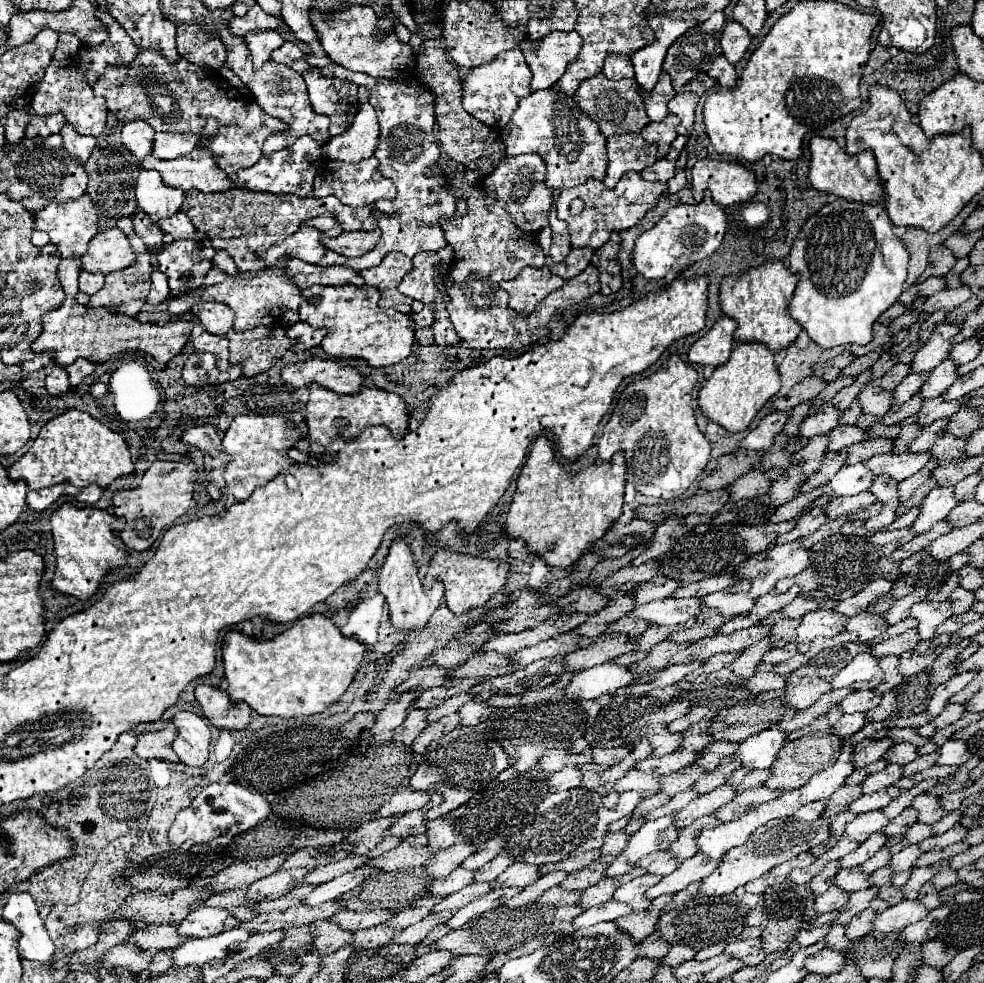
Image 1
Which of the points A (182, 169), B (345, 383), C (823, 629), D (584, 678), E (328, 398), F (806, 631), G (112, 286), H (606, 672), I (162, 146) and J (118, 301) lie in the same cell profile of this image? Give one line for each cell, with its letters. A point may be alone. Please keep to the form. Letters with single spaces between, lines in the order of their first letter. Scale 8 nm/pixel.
A
B
C F
D H
E
G J
I

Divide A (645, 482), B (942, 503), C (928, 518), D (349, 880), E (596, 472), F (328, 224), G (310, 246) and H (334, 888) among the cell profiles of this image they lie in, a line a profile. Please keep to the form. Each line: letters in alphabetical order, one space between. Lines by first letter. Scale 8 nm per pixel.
A
B C
D H
E
F
G

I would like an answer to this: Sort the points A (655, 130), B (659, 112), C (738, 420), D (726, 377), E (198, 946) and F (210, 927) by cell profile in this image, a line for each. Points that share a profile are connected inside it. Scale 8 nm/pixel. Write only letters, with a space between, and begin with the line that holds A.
A
B
C D
E
F

